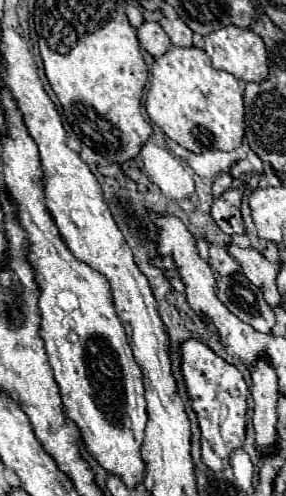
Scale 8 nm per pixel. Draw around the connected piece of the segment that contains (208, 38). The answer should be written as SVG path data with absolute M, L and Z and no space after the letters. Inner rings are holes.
M235 25L221 27L219 31L213 31L213 33L205 35L205 51L211 57L215 69L223 69L239 81L245 81L245 83L265 81L267 75L269 75L265 43L257 33L253 33L249 29L241 29L241 27L235 27Z

